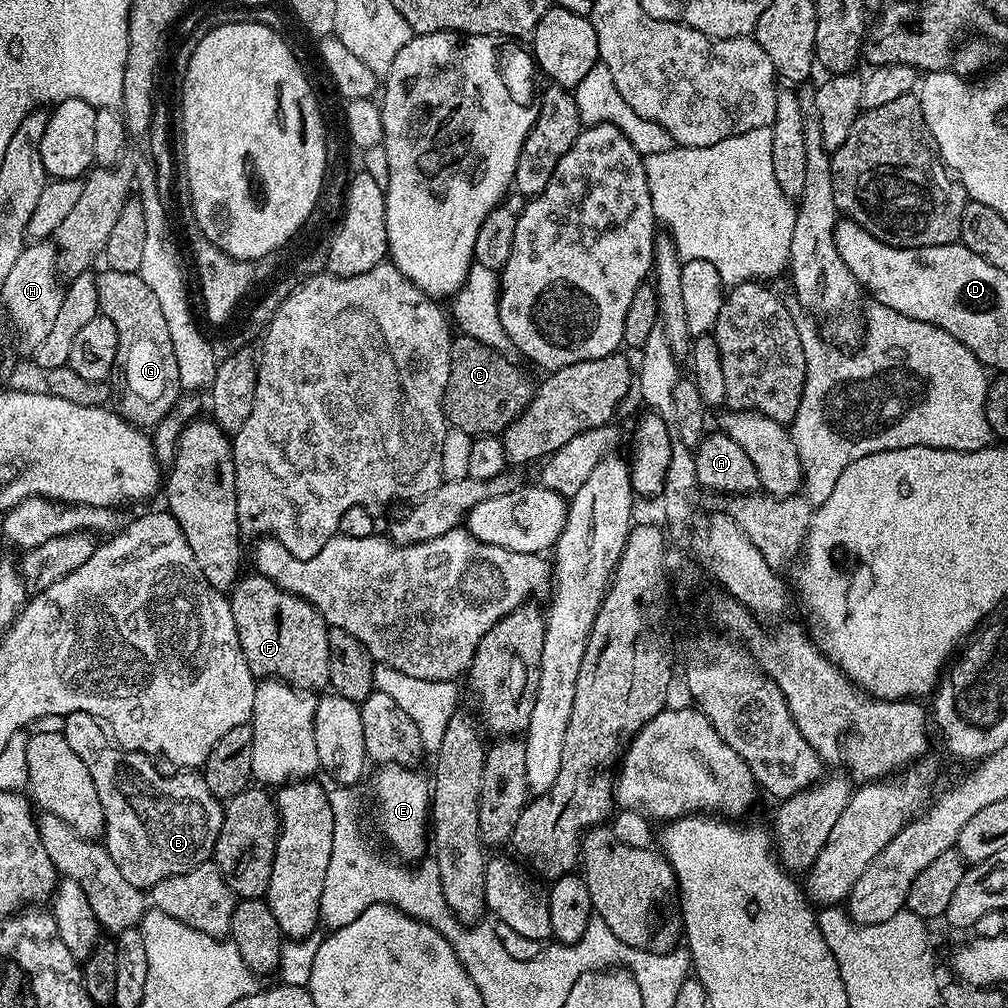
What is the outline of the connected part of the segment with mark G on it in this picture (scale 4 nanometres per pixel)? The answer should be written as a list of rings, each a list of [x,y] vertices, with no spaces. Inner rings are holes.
[[[113,268],[96,276],[100,312],[118,330],[119,371],[124,371],[124,384],[128,392],[140,404],[119,405],[118,411],[128,423],[141,430],[155,429],[170,411],[169,405],[156,404],[178,384],[178,358],[174,358],[174,342],[170,342],[170,326],[166,326],[166,314],[154,298],[154,290],[146,286],[139,272],[119,272]]]

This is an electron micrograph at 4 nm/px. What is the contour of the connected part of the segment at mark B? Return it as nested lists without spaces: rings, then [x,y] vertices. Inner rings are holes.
[[[71,712],[66,716],[63,733],[66,742],[70,742],[70,750],[86,762],[86,770],[90,770],[90,778],[94,778],[94,790],[98,790],[98,802],[102,802],[104,811],[102,843],[130,886],[150,890],[162,882],[162,878],[186,874],[186,870],[194,870],[194,866],[207,864],[213,859],[216,839],[224,821],[224,804],[216,799],[199,771],[176,770],[173,776],[163,776],[143,752],[127,752],[121,748],[106,731],[105,725],[85,712]]]

